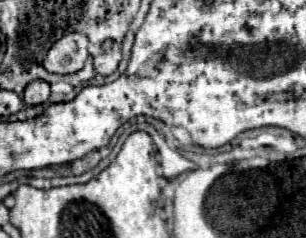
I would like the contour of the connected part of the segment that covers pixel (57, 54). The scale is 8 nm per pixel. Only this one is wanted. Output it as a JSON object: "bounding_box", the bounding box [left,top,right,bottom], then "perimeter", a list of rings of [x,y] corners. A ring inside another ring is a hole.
{"bounding_box":[44,33,88,73],"perimeter":[[[68,33],[50,47],[44,69],[48,73],[76,73],[84,67],[88,55],[88,37],[84,33]]]}

